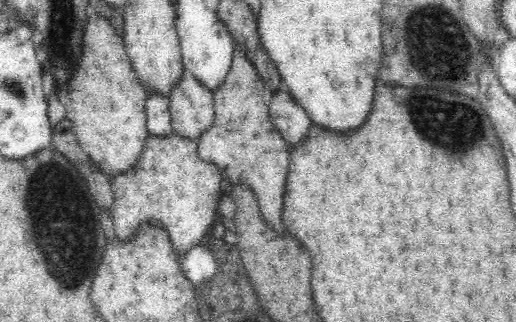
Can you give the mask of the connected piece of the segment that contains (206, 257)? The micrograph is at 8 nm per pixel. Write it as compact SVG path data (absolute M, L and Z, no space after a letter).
M204 242L191 249L188 255L179 260L179 265L187 281L193 287L201 288L202 285L208 285L214 279L217 273L217 262Z

